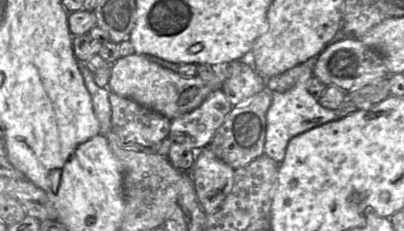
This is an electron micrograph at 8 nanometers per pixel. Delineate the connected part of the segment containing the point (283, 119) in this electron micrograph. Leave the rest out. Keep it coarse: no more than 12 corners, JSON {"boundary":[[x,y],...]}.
{"boundary":[[317,57],[285,92],[271,93],[264,154],[284,160],[293,137],[338,119],[307,89]]}

